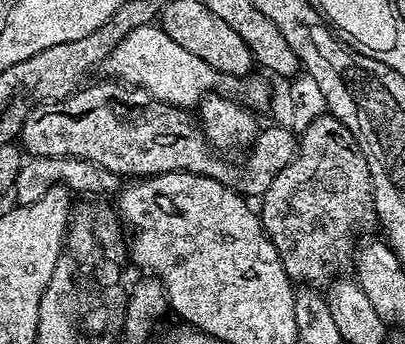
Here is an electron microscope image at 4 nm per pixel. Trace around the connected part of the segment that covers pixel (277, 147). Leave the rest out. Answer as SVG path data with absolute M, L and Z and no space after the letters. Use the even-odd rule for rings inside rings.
M117 79L105 80L98 81L95 85L87 84L70 97L55 100L49 107L45 104L35 105L23 121L21 148L30 157L81 157L119 175L153 175L175 171L199 173L224 183L229 189L234 189L250 199L261 198L262 194L268 191L268 183L272 183L272 179L276 179L276 175L284 171L284 167L288 167L288 163L292 163L292 159L298 154L299 138L296 134L283 126L270 123L267 129L266 126L259 128L243 165L238 161L229 161L218 154L221 152L211 144L201 128L194 126L193 129L192 126L186 125L185 108L157 101L146 89L125 84Z

